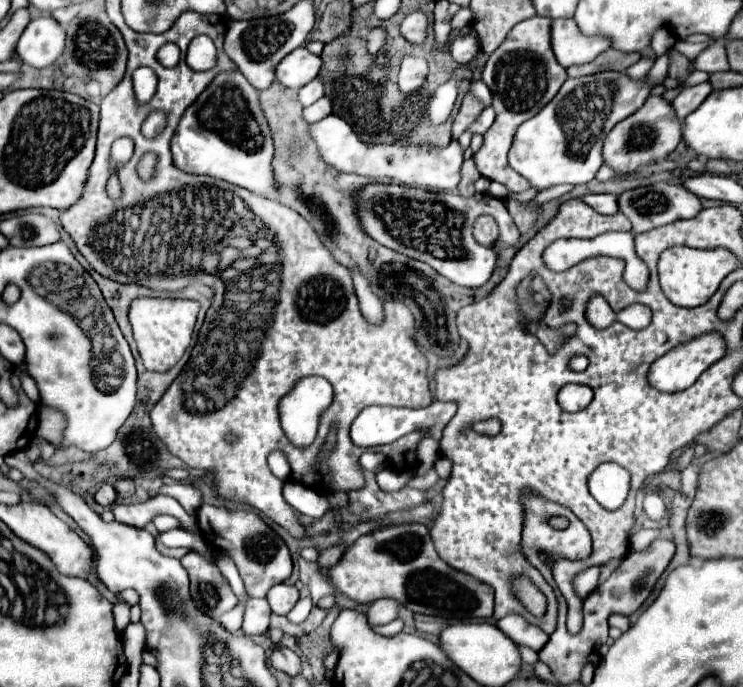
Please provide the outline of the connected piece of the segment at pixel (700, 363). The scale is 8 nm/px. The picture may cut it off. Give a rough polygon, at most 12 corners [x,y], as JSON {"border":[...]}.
{"border":[[711,332],[655,360],[647,380],[681,392],[725,354]]}

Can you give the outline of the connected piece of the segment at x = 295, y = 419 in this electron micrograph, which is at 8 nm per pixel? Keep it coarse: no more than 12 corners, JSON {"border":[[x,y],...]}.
{"border":[[299,378],[279,402],[295,446],[309,446],[331,404],[331,384]]}

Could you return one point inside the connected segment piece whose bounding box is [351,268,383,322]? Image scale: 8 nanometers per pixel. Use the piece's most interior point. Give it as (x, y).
(370, 303)

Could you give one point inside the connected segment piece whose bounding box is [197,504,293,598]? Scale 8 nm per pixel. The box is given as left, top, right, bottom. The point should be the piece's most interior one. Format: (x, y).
(263, 560)

